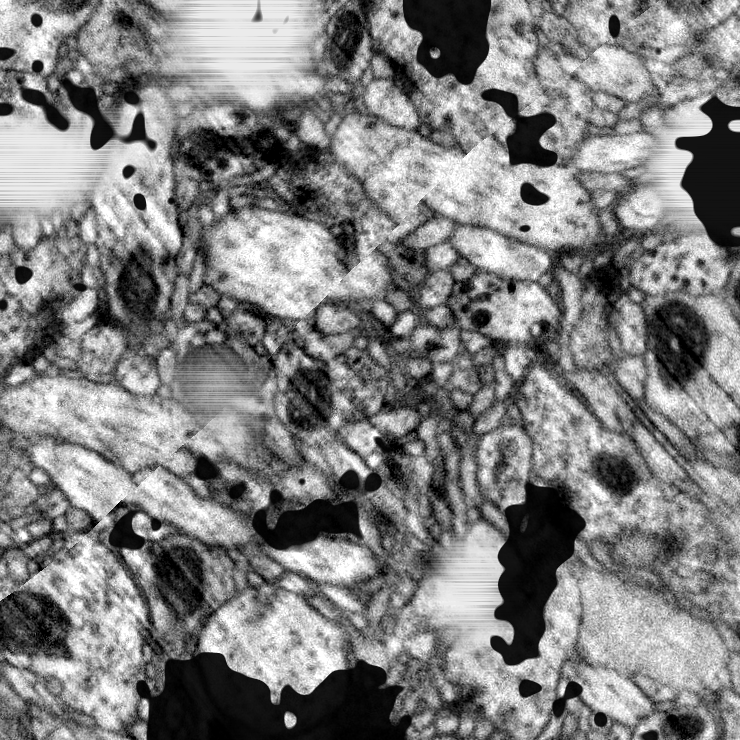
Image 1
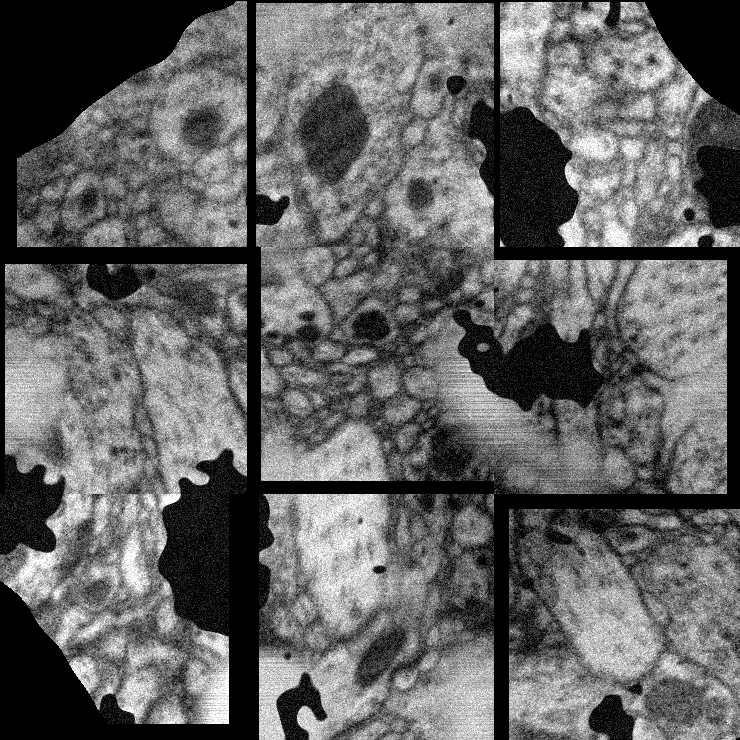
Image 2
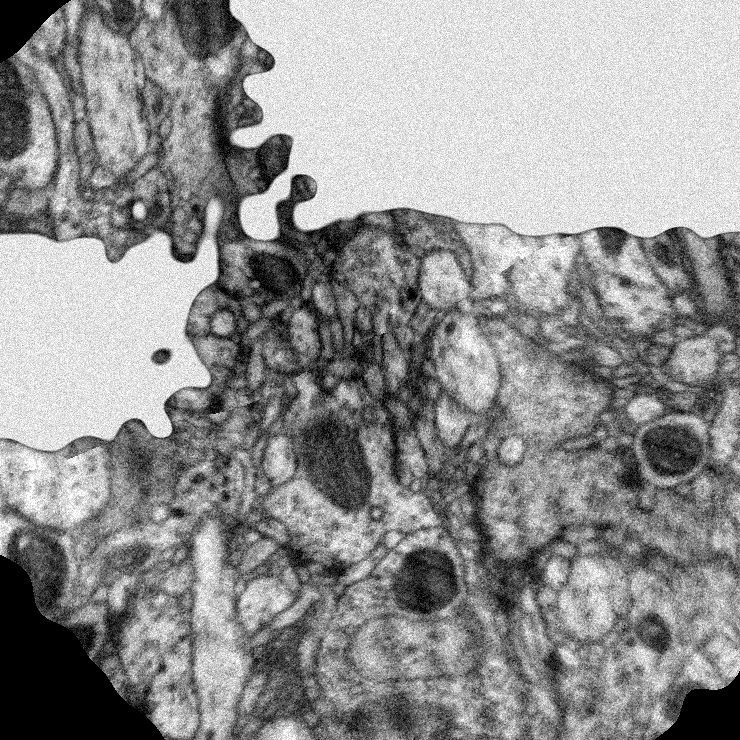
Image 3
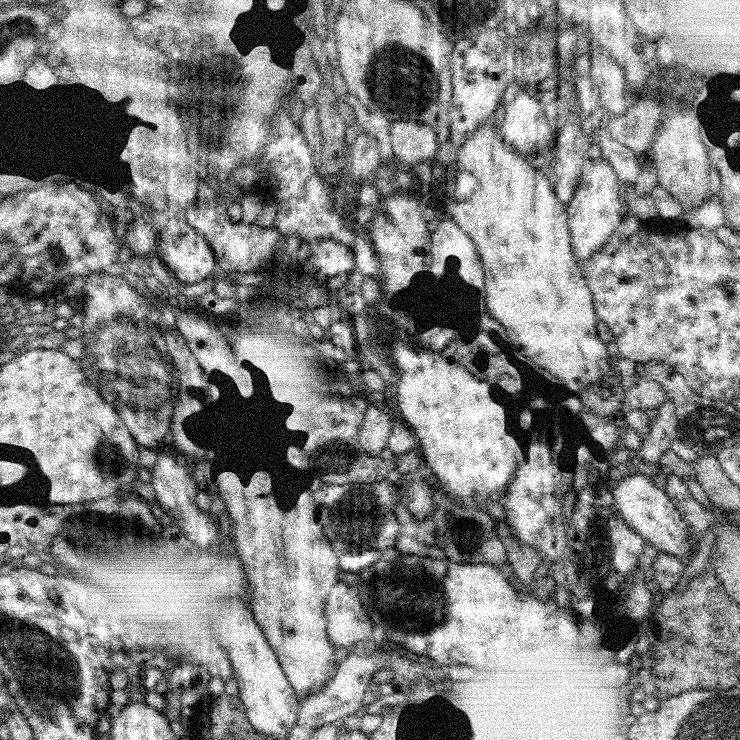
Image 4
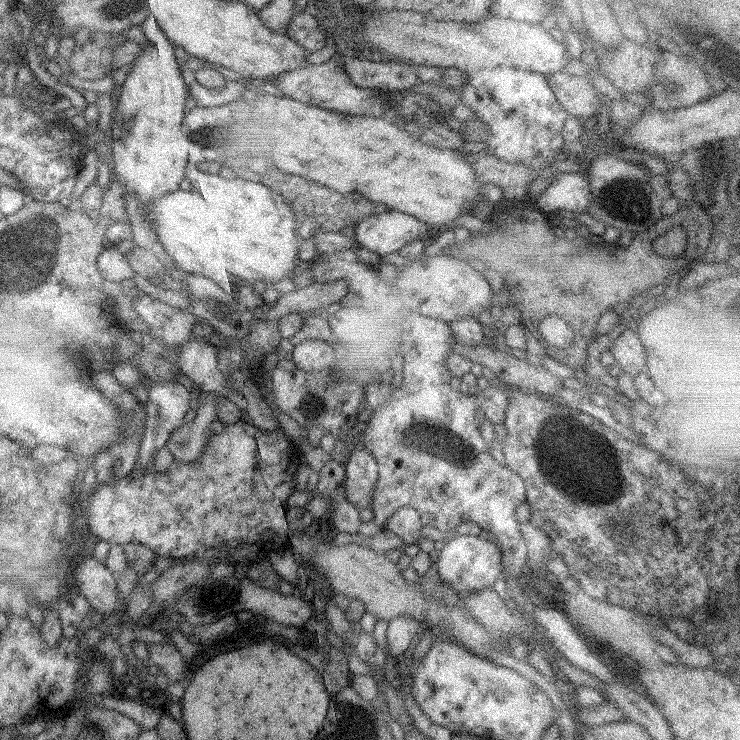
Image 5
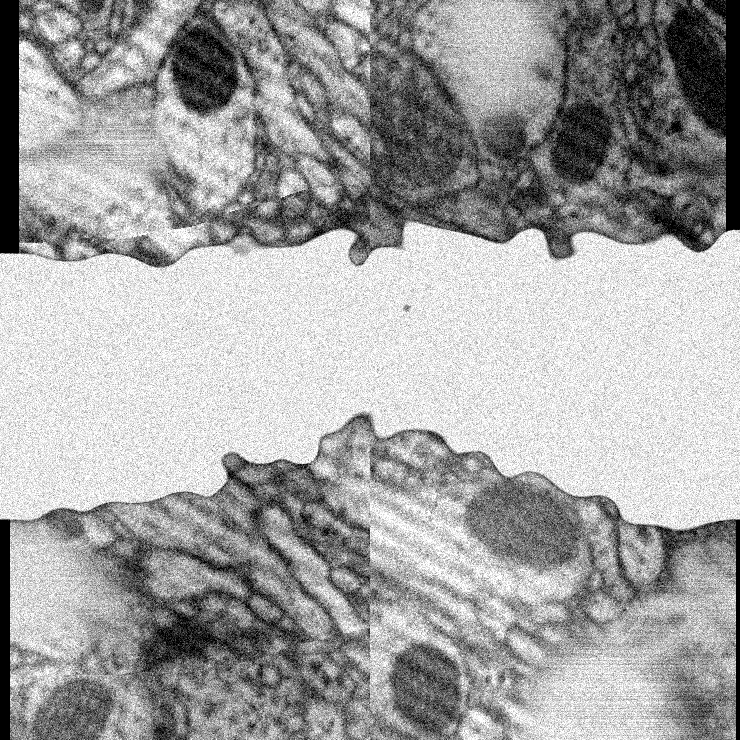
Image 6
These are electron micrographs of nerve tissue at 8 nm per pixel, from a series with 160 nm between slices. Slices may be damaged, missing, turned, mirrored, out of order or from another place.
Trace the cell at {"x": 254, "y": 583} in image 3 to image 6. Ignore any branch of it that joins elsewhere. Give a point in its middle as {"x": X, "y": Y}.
{"x": 643, "y": 552}

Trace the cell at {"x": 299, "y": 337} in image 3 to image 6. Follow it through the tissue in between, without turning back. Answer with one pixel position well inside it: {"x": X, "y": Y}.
{"x": 55, "y": 25}

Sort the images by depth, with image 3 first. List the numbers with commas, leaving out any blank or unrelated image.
3, 5, 2, 1, 4, 6

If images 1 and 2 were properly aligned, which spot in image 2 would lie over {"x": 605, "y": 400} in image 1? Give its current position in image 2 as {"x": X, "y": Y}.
{"x": 280, "y": 175}

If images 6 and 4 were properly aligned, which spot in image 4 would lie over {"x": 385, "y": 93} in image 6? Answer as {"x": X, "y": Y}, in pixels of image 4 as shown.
{"x": 110, "y": 344}

